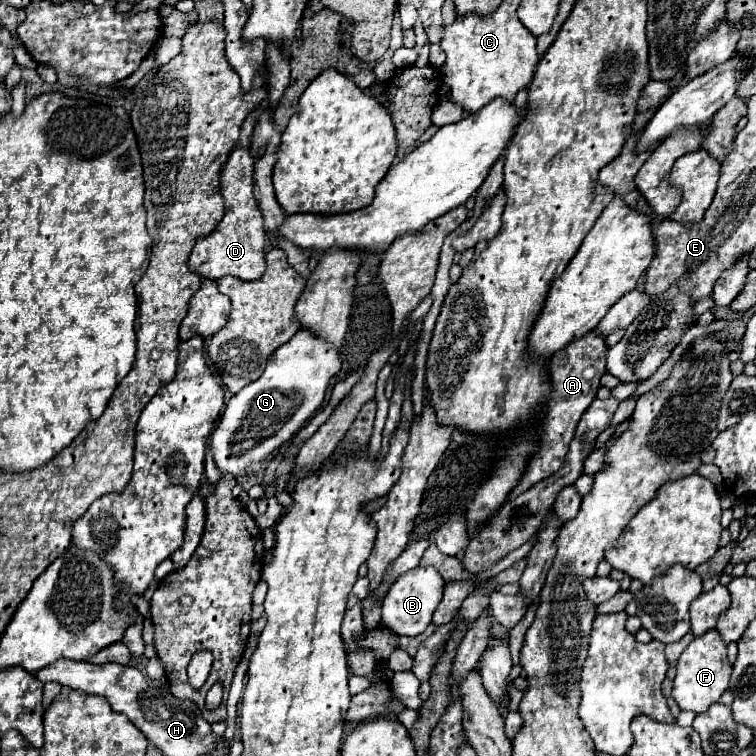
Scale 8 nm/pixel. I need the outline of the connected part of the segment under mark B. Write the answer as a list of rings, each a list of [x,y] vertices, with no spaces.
[[[417,566],[409,572],[401,574],[397,578],[395,586],[391,586],[387,596],[383,598],[383,606],[381,606],[383,618],[381,618],[381,622],[385,622],[385,626],[389,626],[397,636],[417,636],[417,634],[421,634],[429,626],[433,612],[435,612],[437,604],[441,602],[443,588],[445,588],[445,580],[433,568]]]

